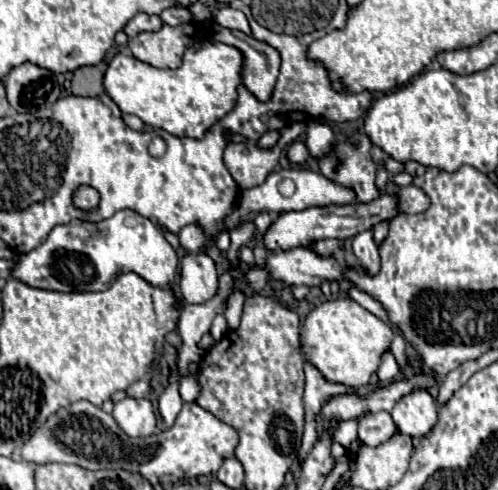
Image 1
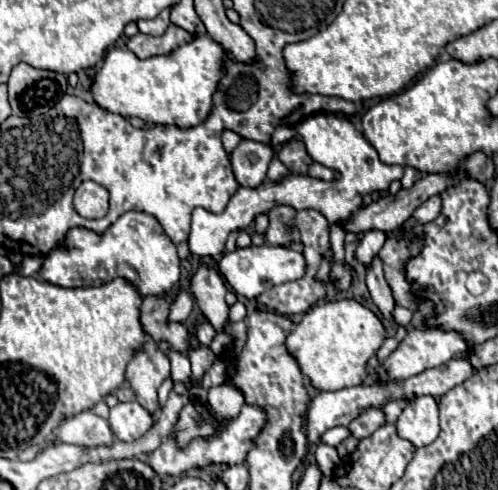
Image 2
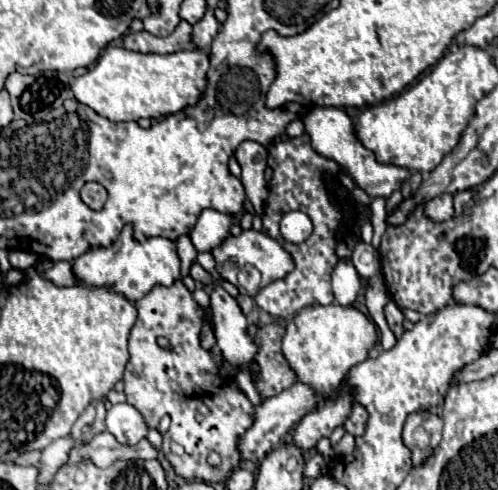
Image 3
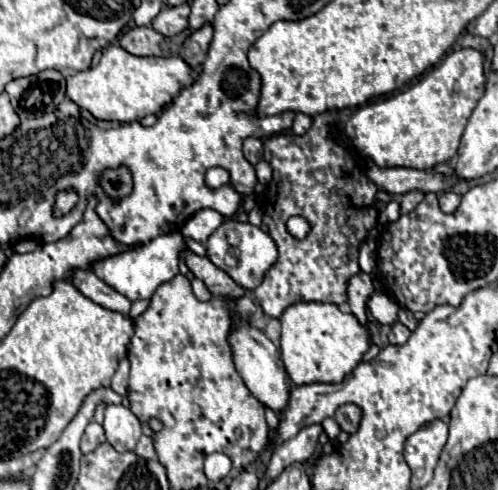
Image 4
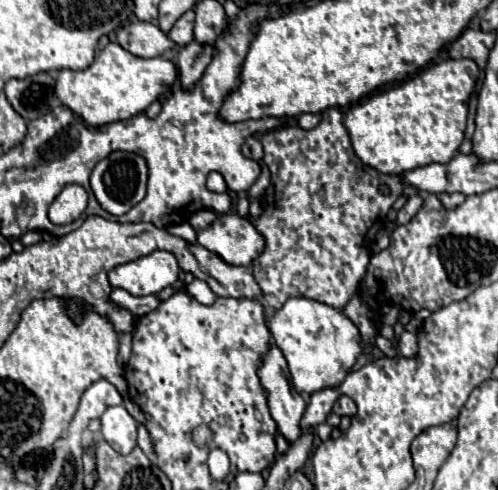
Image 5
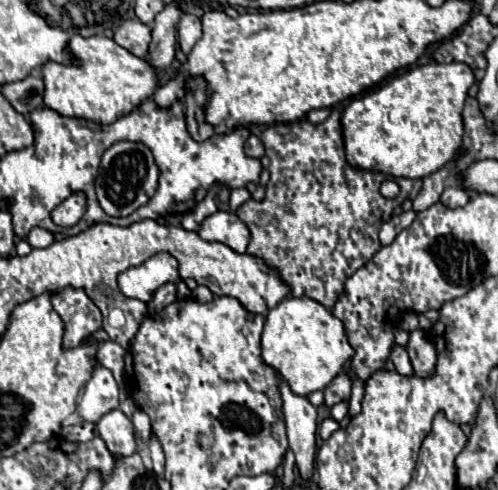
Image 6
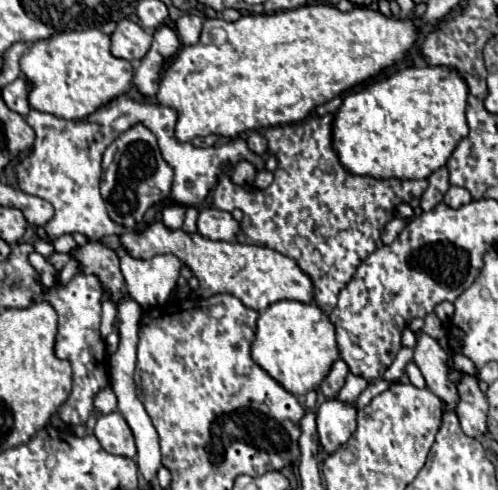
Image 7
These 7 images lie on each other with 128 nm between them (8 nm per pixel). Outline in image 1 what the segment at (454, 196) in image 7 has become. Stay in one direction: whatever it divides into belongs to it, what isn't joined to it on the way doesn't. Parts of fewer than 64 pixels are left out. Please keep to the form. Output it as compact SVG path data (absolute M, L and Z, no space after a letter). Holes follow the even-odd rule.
M416 186L398 188L400 194L400 210L406 214L420 214L428 210L428 194Z

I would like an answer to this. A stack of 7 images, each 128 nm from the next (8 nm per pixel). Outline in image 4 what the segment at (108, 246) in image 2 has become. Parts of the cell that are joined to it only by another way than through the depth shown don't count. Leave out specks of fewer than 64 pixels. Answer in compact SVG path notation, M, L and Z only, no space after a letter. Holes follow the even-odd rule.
M178 232L164 234L164 236L150 240L142 248L134 248L134 250L100 260L92 266L92 270L98 278L102 278L106 284L116 288L120 294L124 294L132 302L140 300L140 298L150 298L152 292L156 292L156 288L160 284L172 280L178 274L178 258L180 258L182 246L184 246L182 234L178 234Z

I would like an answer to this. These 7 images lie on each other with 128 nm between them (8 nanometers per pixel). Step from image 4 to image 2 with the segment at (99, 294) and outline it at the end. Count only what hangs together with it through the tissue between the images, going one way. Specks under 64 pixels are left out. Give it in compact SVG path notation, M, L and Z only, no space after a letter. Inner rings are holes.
M26 256L20 264L20 274L24 276L38 276L42 270L42 260L36 256Z

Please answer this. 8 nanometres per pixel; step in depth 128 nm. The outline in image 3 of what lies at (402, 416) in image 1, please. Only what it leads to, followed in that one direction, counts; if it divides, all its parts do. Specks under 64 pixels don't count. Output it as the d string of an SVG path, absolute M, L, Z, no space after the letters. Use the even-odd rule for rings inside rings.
M432 412L410 414L404 424L402 440L412 452L412 464L424 464L424 460L432 456L432 448L442 440L442 418Z

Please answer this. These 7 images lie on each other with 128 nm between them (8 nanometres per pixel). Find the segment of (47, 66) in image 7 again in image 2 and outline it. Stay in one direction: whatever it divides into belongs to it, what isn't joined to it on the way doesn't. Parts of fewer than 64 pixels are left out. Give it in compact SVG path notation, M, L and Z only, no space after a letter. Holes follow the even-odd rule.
M194 38L166 56L138 58L130 50L110 48L102 68L92 76L88 92L94 104L124 118L138 116L148 124L176 124L180 128L200 124L212 108L212 94L222 78L224 48L208 38Z

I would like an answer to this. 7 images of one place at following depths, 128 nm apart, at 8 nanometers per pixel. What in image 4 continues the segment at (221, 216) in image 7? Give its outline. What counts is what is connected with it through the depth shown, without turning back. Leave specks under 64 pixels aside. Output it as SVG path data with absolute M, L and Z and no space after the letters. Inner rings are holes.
M224 220L220 228L206 240L206 250L208 258L212 264L216 264L220 270L230 274L242 288L254 290L264 278L264 272L276 262L278 252L274 240L262 232L258 226L252 226L250 222L238 222L238 220ZM230 258L230 262L228 262Z

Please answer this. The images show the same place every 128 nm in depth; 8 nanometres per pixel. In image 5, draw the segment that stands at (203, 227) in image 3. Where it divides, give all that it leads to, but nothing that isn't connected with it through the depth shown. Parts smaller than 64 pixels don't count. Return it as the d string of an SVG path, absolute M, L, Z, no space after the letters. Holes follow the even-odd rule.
M200 210L200 212L196 212L196 214L190 218L190 224L194 226L194 230L202 230L202 228L206 228L208 224L212 224L214 218L216 218L216 212L212 212L212 210Z

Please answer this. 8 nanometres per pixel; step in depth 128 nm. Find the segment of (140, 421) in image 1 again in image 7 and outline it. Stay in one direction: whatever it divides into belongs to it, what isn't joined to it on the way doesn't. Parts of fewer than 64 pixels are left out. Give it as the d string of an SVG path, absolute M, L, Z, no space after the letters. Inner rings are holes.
M120 412L98 416L98 422L94 426L94 436L98 438L98 442L106 452L126 458L136 458L136 444L132 430Z

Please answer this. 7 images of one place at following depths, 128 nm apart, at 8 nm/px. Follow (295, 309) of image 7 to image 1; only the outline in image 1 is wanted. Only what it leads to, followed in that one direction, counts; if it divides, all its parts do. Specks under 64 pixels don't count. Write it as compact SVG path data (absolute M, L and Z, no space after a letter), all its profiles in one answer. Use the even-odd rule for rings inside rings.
M350 298L330 300L314 308L300 328L300 350L318 372L336 384L360 388L380 366L380 356L394 338L392 328Z

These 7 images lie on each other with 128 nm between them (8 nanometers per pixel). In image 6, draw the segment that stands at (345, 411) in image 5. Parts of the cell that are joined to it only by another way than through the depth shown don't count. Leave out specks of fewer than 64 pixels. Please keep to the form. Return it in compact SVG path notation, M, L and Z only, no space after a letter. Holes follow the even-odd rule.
M340 372L326 388L324 388L324 404L334 406L342 400L350 398L350 388L352 388L352 378L346 372Z

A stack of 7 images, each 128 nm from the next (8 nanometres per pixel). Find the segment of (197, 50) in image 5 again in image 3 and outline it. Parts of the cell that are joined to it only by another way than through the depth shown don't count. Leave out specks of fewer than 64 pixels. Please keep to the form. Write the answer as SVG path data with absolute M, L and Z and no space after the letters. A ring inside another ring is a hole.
M208 8L206 14L204 14L204 18L192 30L192 42L194 42L194 46L200 48L200 50L208 50L210 44L212 44L212 40L214 40L214 36L216 36L216 32L218 32L218 20L214 16L214 10Z

